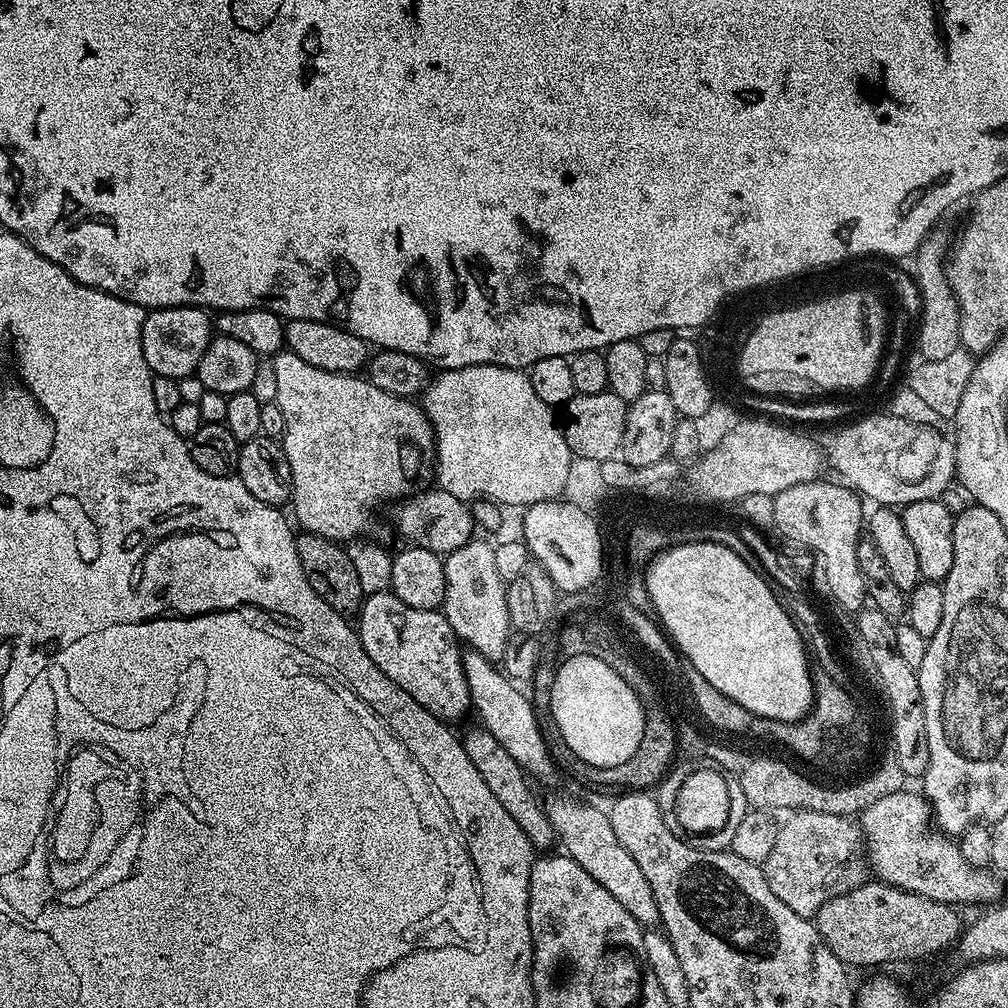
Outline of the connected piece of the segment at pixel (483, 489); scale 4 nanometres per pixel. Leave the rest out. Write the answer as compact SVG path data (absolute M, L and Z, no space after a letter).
M479 364L478 366L466 366L465 368L449 368L441 371L439 375L440 377L437 380L435 377L422 393L422 407L436 435L435 479L438 481L439 487L443 488L445 492L454 494L454 498L465 502L492 500L495 504L501 506L509 506L508 504L527 506L563 497L566 476L570 471L573 454L564 437L564 429L558 423L557 413L549 404L542 402L542 398L538 398L538 394L534 394L534 386L530 386L527 371L519 368L503 368L493 364Z

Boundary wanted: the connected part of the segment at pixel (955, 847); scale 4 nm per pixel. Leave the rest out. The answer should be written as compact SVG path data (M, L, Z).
M897 790L871 804L858 823L866 841L870 868L876 871L877 881L953 906L992 906L1001 899L997 877L991 871L970 866L959 843L934 827L932 805L923 795Z

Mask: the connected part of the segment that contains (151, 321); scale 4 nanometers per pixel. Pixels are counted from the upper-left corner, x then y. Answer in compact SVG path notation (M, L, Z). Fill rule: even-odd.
M157 308L149 311L142 326L142 354L146 354L146 362L150 370L157 376L181 380L183 376L193 375L202 358L206 354L206 346L214 339L214 324L209 313L203 308Z

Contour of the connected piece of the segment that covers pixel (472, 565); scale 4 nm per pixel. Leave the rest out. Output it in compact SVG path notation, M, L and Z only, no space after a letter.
M473 538L466 546L443 557L446 570L446 594L444 595L444 617L456 632L457 641L463 642L471 651L485 656L493 662L503 661L506 642L513 636L510 610L506 606L508 590L506 582L498 578L494 563L494 547L484 540Z

